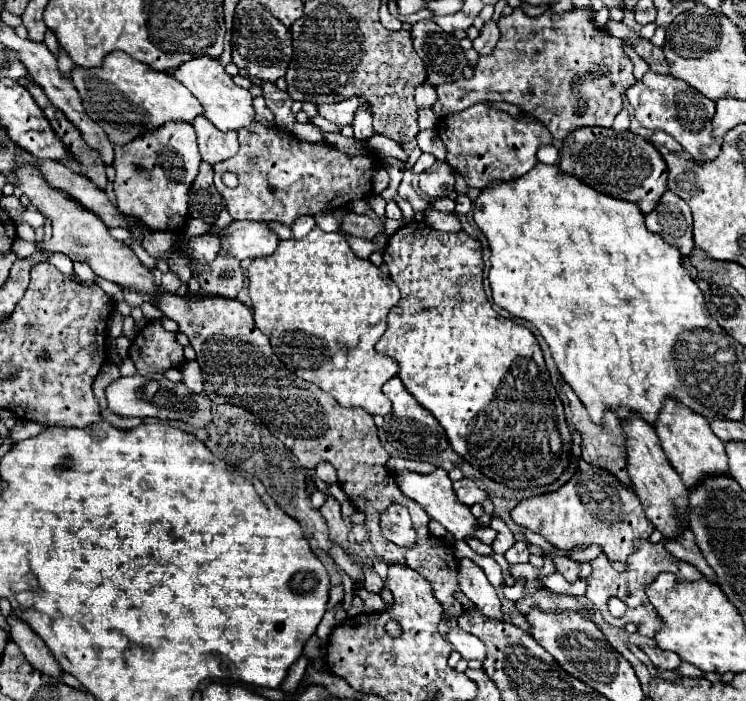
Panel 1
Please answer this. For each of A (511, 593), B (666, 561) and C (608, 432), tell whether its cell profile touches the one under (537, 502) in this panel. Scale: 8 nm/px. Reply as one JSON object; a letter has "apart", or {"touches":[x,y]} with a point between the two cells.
{"A":"apart","B":{"touches":[626,559]},"C":{"touches":[606,471]}}

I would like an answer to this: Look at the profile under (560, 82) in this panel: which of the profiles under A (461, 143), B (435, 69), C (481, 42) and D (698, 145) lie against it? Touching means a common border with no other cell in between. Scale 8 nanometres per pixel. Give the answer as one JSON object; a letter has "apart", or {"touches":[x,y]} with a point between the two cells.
{"A":{"touches":[538,122]},"B":{"touches":[449,82]},"C":{"touches":[495,44]},"D":{"touches":[630,87]}}

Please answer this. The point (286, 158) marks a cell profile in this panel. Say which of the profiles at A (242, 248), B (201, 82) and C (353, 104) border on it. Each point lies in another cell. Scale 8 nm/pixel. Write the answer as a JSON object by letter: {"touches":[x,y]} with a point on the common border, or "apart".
{"A":{"touches":[250,220]},"B":{"touches":[246,127]},"C":"apart"}

